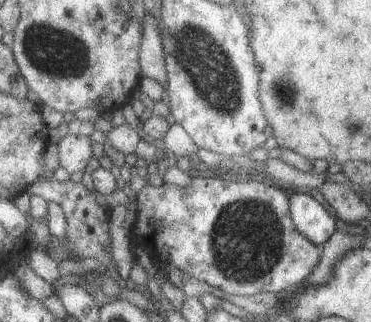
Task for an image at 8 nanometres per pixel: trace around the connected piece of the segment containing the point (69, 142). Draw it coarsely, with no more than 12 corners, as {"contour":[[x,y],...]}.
{"contour":[[70,132],[58,143],[59,165],[83,171],[94,157],[89,136]]}

